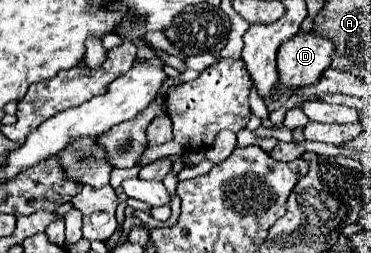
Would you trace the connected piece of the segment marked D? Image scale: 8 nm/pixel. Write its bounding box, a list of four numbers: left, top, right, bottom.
[277,35,333,89]

